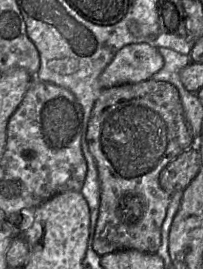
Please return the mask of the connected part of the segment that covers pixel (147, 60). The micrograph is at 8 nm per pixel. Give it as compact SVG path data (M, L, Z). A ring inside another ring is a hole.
M147 43L122 47L99 77L102 88L138 83L152 78L162 69L164 59L158 49Z

